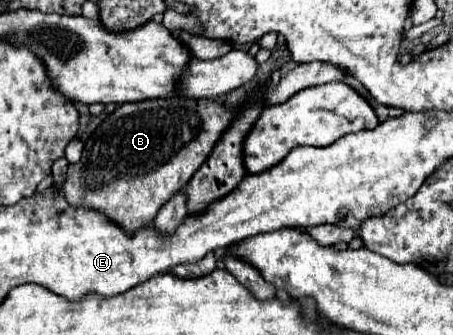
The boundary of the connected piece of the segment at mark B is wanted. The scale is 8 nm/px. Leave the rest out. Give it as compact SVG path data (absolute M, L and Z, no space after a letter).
M186 96L118 106L90 134L80 162L70 164L64 184L66 200L72 206L104 212L128 232L148 226L160 206L202 166L234 112L218 102Z

